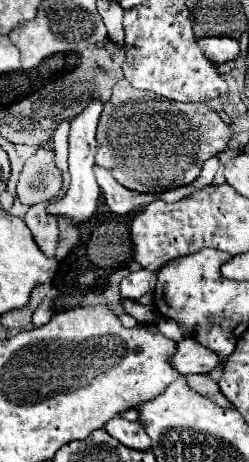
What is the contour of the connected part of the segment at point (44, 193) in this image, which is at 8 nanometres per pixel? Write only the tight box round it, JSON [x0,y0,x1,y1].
[16,145,62,205]

